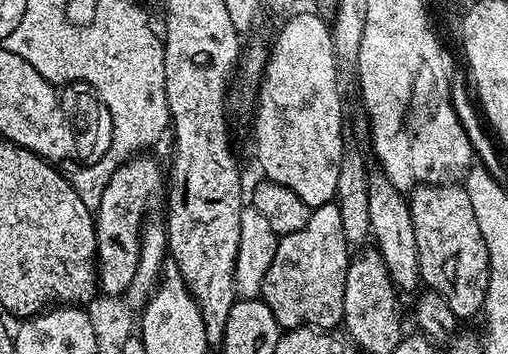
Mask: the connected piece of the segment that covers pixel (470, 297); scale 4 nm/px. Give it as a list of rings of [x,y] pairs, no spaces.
[[[465,184],[420,185],[409,194],[412,227],[416,231],[418,275],[426,289],[435,289],[460,319],[483,312],[490,286],[490,256],[472,211]]]

